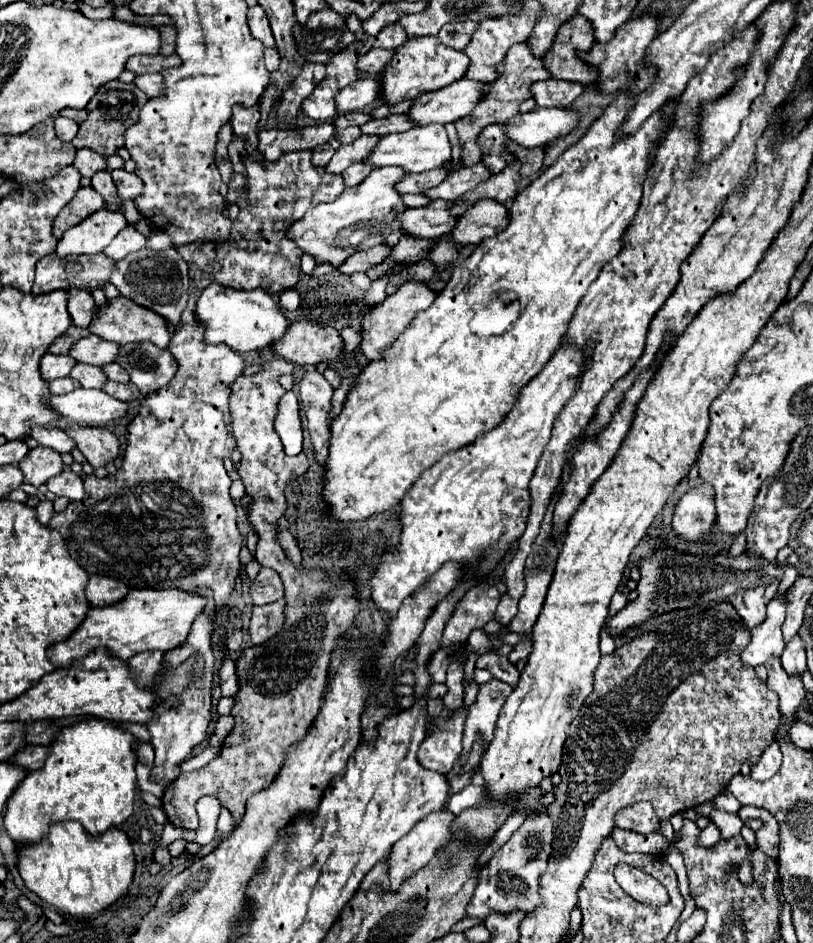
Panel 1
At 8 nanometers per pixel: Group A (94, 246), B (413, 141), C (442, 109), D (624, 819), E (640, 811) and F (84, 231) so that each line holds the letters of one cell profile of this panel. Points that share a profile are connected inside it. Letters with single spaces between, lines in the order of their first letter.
A F
B
C
D E

